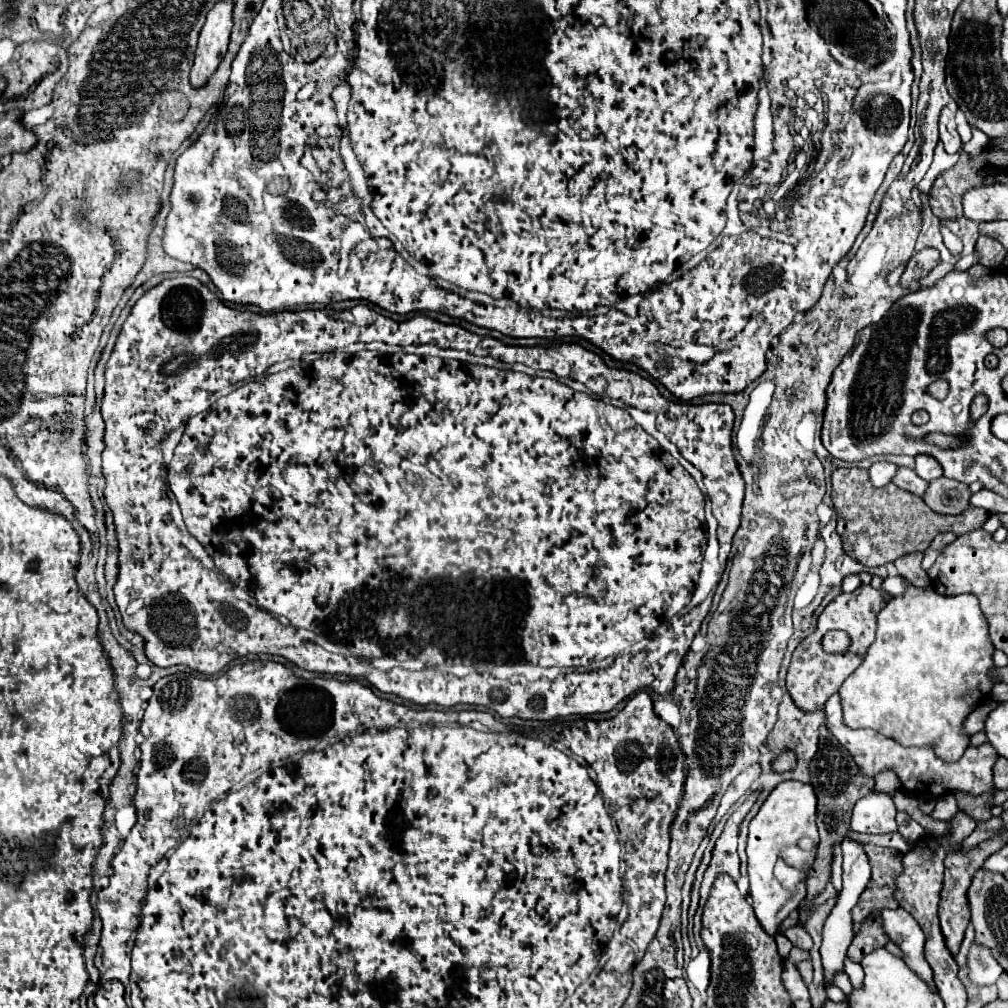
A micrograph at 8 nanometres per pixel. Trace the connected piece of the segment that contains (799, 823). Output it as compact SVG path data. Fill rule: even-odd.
M782 781L764 801L758 815L750 821L748 831L748 875L750 875L750 897L754 913L758 915L758 921L762 927L770 933L778 933L778 925L782 919L786 919L794 909L800 907L802 899L806 897L806 885L798 887L798 893L794 897L786 897L786 889L774 881L774 861L780 857L786 857L790 865L806 865L810 857L816 855L818 847L818 829L816 829L816 793L812 785L802 781Z

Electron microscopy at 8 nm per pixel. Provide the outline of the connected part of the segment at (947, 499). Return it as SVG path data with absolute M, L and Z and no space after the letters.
M938 477L928 483L922 497L938 513L962 513L970 501L970 489L962 483Z

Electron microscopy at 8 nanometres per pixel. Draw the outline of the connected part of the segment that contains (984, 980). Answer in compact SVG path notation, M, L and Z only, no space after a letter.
M976 941L968 953L968 979L974 985L992 985L1002 975L1000 963L994 959L992 951L986 945L978 945Z

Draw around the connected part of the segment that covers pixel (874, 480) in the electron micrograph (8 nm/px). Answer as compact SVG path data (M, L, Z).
M876 461L872 463L872 467L868 469L868 475L870 475L870 483L874 487L884 487L892 481L894 473L896 473L896 465L894 463L888 463L888 461Z

